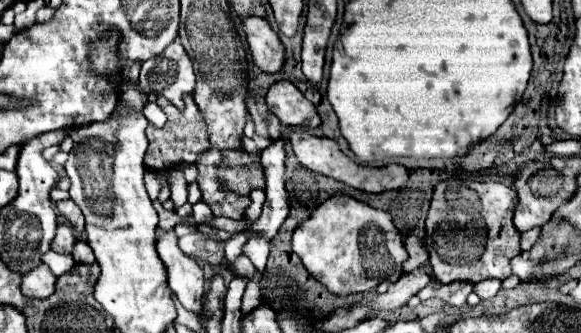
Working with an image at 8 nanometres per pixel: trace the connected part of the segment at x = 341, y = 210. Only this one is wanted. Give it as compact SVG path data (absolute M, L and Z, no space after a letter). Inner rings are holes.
M337 194L337 198L329 198L329 202L323 202L311 214L311 218L305 220L293 232L293 252L301 258L307 272L335 296L365 294L365 292L375 290L383 280L397 282L403 274L403 262L409 258L405 244L403 244L403 234L395 228L391 216L383 210L371 208L345 194Z

